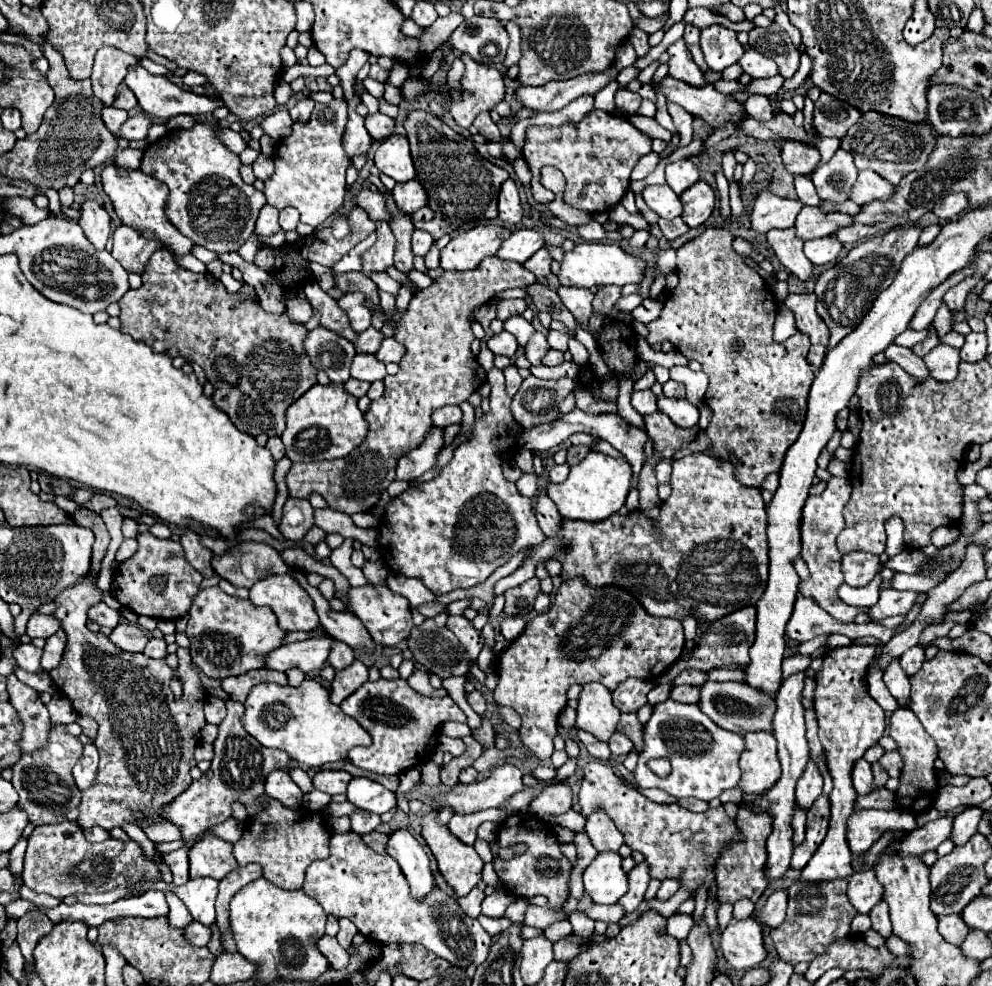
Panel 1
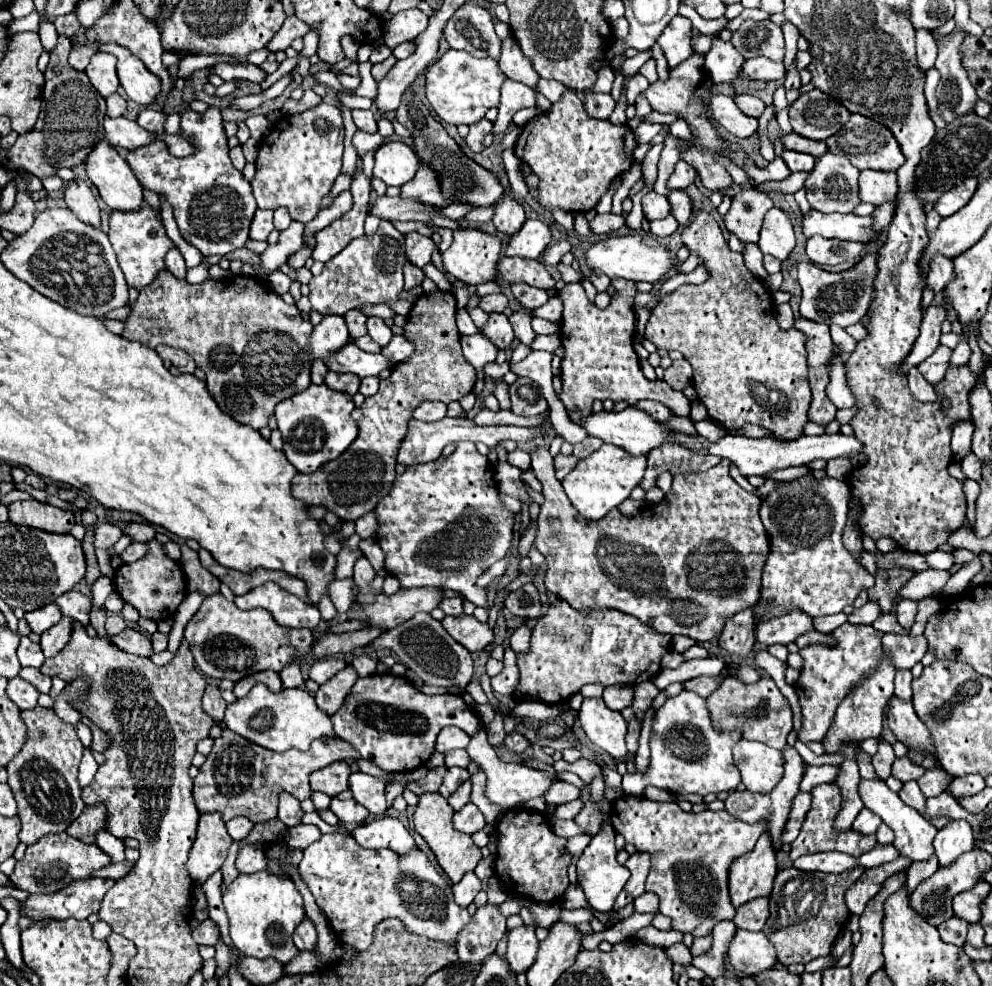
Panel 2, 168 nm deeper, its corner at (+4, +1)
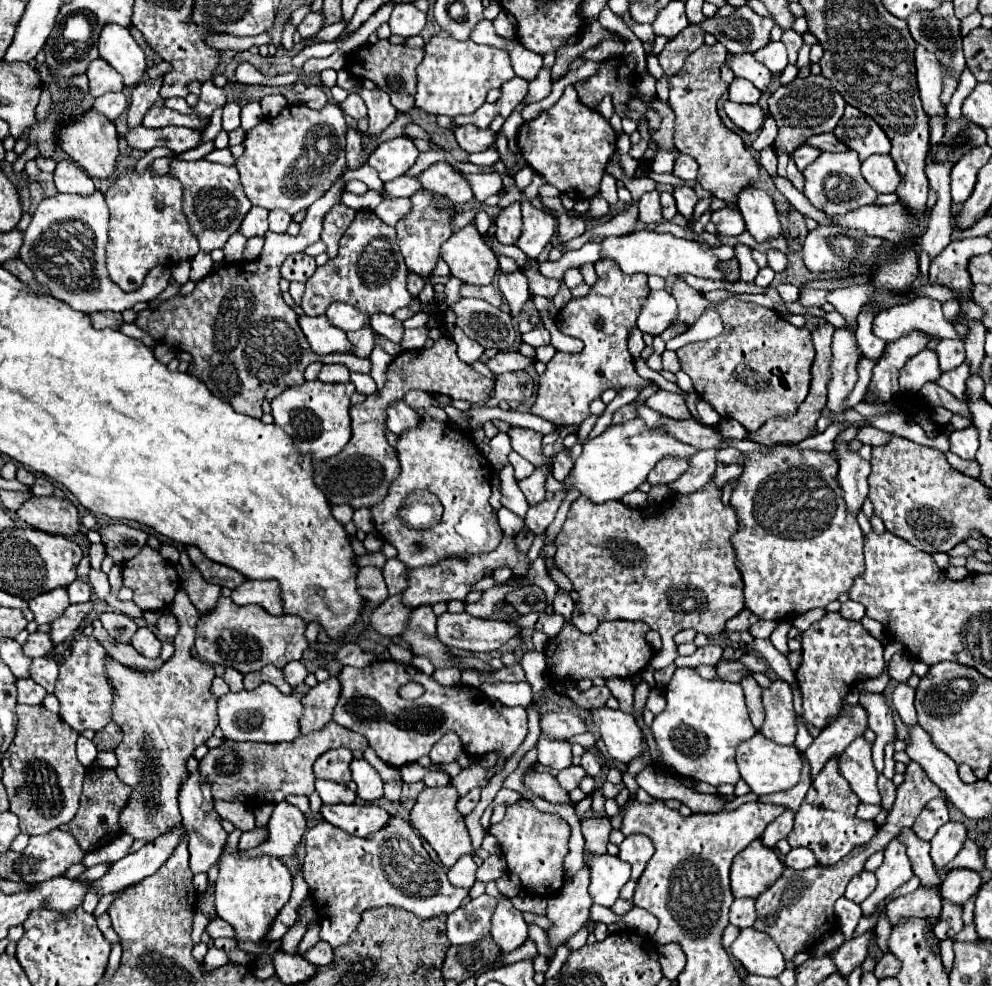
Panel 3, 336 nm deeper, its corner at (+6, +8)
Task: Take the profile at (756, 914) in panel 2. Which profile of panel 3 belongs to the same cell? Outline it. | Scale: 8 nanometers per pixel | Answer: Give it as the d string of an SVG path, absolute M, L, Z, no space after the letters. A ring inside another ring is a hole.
M735 899L729 911L729 921L737 927L753 927L757 919L755 899Z

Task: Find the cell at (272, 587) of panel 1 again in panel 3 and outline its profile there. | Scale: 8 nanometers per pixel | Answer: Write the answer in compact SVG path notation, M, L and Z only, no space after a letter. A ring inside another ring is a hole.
M245 581L237 589L233 589L231 599L237 605L251 605L257 603L261 605L267 613L271 615L285 615L283 603L281 603L281 589L279 585L271 581Z

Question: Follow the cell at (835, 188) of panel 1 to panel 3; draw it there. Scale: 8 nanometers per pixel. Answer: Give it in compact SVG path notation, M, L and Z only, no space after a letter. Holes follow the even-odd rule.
M841 151L841 153L821 153L805 171L805 197L811 201L813 207L821 209L827 215L841 215L855 211L863 205L873 205L877 193L867 185L859 171L859 159L855 151Z

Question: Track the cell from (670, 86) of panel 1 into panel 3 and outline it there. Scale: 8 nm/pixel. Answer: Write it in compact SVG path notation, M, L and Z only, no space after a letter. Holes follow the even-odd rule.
M725 101L723 109L727 117L745 133L755 133L763 125L763 119L765 119L765 113L761 111L759 105L741 105L733 101Z

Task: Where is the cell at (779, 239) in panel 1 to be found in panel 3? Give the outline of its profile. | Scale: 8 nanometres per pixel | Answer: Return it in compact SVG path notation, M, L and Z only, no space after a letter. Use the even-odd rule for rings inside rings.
M751 187L739 193L737 205L747 223L747 231L757 243L767 243L783 235L775 203L765 191Z

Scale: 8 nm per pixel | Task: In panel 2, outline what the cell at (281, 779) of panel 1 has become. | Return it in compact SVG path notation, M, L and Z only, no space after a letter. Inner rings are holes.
M281 794L279 798L279 816L277 816L287 828L293 828L297 824L301 824L303 818L303 810L299 806L299 800L293 798L291 794Z

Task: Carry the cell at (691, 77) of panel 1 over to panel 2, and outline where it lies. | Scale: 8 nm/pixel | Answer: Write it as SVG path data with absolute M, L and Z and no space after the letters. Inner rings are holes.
M675 16L659 36L657 42L667 56L669 68L677 66L679 62L691 56L691 30L693 30L693 24L689 18Z

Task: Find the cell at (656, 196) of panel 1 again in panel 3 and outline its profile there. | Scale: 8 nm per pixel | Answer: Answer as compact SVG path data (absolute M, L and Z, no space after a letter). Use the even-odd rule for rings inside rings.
M649 191L639 199L639 221L643 223L661 223L661 203L659 191Z

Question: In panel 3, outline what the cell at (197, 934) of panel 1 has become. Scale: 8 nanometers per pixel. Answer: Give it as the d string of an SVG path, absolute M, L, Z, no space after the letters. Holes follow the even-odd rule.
M213 919L207 923L205 927L205 933L211 937L211 939L217 939L217 937L233 937L233 927L229 923L225 923L223 919Z

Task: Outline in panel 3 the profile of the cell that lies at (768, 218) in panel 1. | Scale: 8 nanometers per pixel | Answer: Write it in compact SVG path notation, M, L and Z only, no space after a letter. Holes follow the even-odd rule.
M725 207L713 213L711 221L717 225L721 235L741 235L747 231L739 207Z

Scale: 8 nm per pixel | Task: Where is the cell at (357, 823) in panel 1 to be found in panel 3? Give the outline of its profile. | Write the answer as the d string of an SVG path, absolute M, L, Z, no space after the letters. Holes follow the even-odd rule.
M323 779L315 781L315 791L319 793L319 797L323 799L325 805L339 805L339 803L353 805L355 797L357 797L347 785L339 785L333 781L323 781Z

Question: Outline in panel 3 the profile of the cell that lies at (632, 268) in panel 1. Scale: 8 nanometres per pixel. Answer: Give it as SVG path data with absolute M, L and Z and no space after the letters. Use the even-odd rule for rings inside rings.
M653 229L633 231L619 237L605 237L601 241L601 257L613 259L621 267L621 271L629 275L645 273L645 275L669 277L669 275L679 275L679 273L691 273L691 275L707 277L707 279L723 279L717 267L719 259L711 251L701 249L697 241L677 239L669 233L655 233Z

